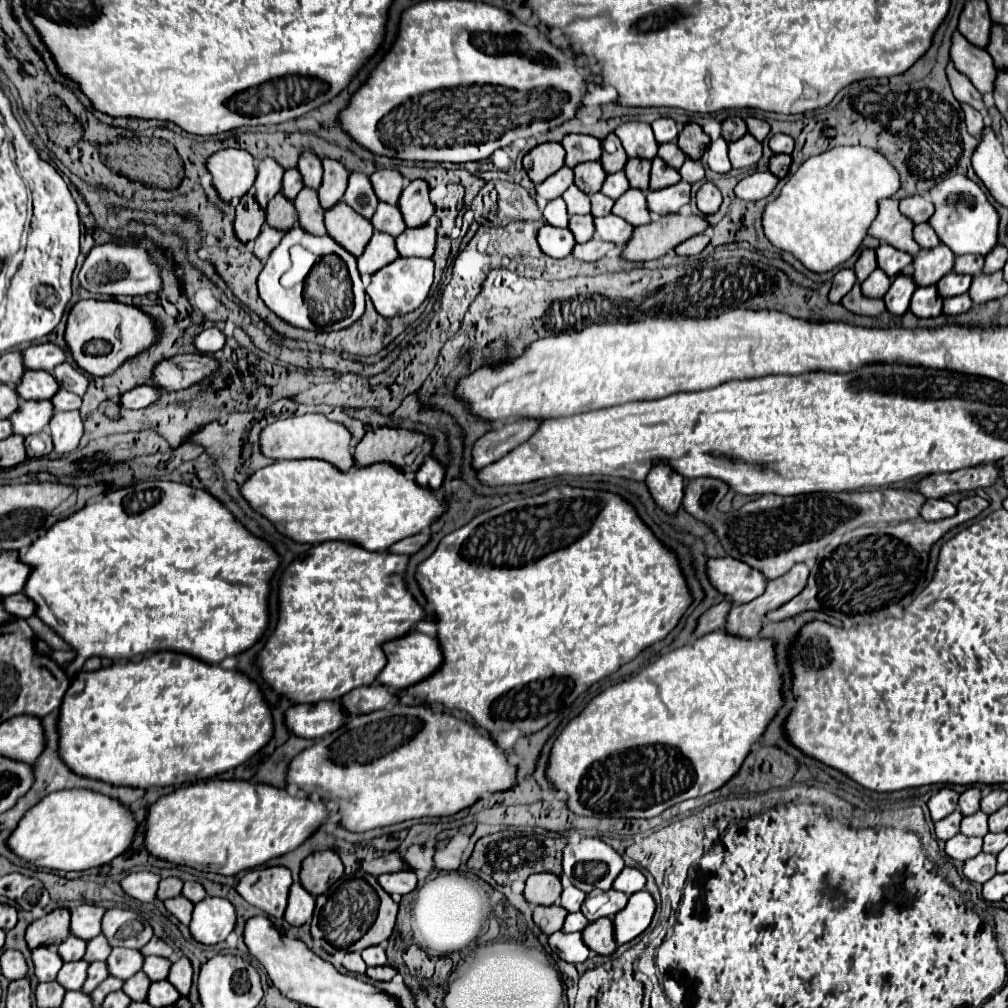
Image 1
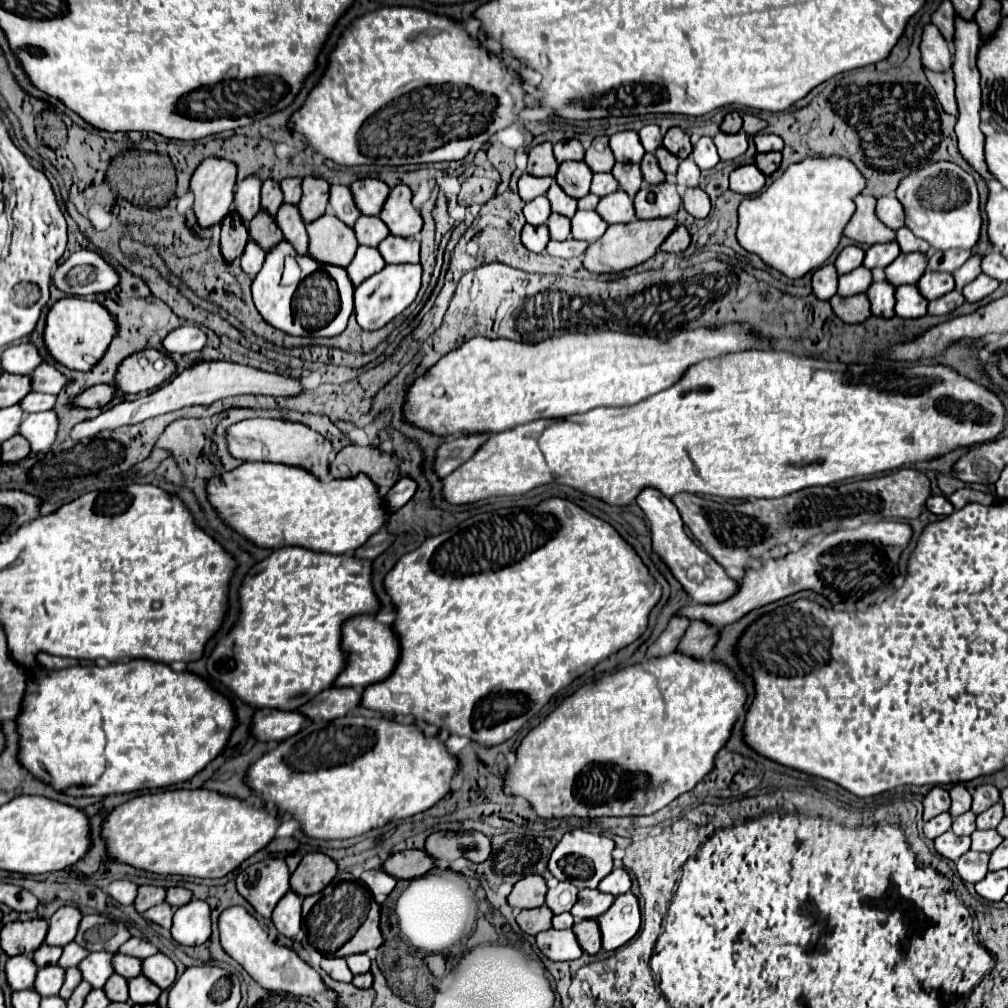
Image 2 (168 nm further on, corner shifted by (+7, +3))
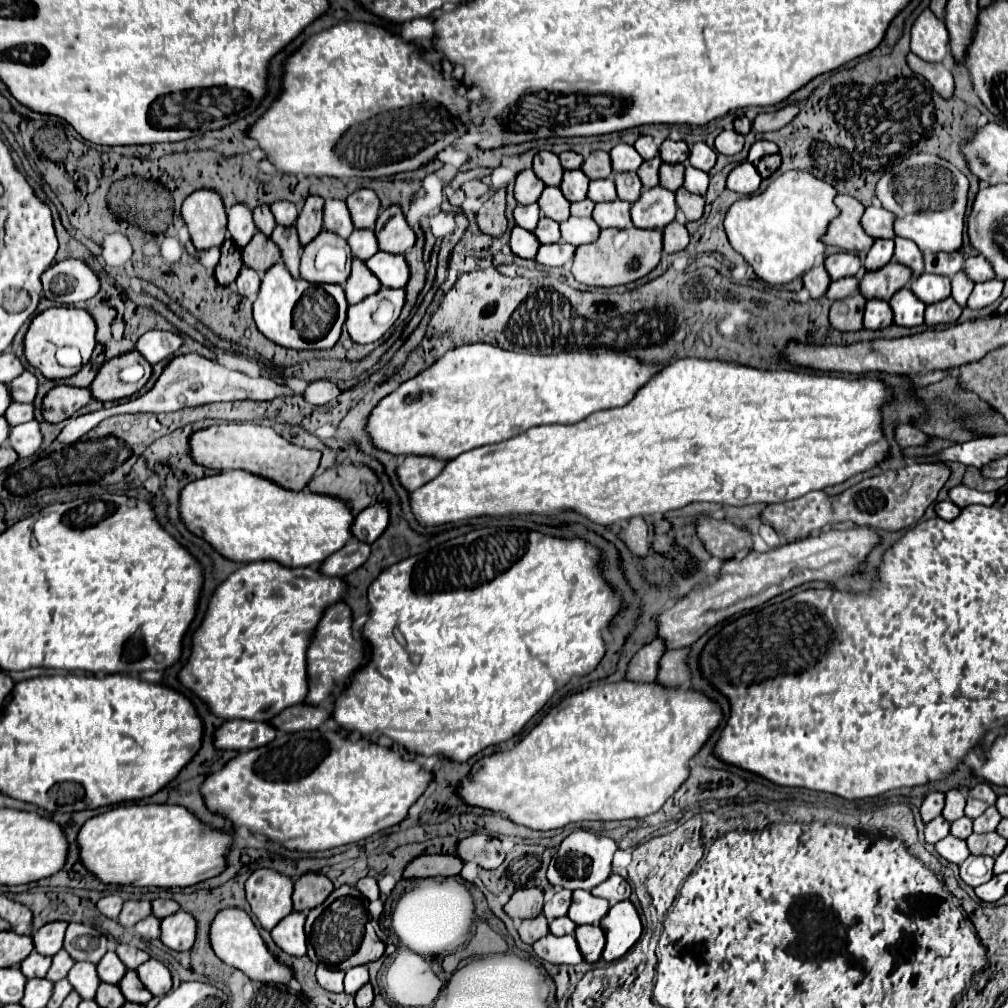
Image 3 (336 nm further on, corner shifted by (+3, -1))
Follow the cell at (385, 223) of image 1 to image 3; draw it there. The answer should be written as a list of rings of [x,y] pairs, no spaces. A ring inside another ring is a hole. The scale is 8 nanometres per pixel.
[[[371,228],[355,230],[355,232],[347,238],[347,244],[351,246],[353,256],[355,256],[355,258],[361,258],[361,260],[369,260],[369,258],[379,250],[377,236],[373,236],[373,230],[371,230]]]

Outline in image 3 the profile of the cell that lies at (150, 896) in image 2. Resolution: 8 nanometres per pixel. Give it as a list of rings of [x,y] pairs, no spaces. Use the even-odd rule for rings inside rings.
[[[127,900],[123,904],[123,910],[119,914],[119,924],[125,928],[135,926],[139,920],[147,918],[151,914],[151,902],[149,900]]]

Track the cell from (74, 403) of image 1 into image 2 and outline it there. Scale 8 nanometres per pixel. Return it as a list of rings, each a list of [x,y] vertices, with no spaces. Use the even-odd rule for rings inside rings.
[[[31,392],[27,394],[19,406],[25,414],[31,414],[31,412],[43,412],[43,410],[51,410],[55,404],[55,396],[51,394],[37,394],[37,392]]]

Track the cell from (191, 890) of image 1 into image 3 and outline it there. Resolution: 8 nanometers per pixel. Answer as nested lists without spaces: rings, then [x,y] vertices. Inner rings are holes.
[[[165,898],[153,900],[153,914],[157,918],[161,918],[161,920],[167,918],[167,916],[171,916],[171,914],[175,914],[177,910],[181,910],[181,908],[179,908],[179,904],[175,900],[165,900]]]

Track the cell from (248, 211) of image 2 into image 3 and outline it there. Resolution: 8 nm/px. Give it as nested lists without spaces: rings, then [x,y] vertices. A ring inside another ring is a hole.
[[[235,204],[227,212],[227,220],[229,220],[227,234],[239,248],[245,248],[249,244],[249,240],[253,238],[253,234],[257,232],[251,214],[253,214],[253,210],[247,204]]]

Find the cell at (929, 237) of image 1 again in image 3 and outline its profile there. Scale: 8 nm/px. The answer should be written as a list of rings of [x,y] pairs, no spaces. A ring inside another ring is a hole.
[[[895,236],[895,258],[909,266],[913,270],[913,276],[919,276],[923,272],[923,254],[917,248],[917,244],[913,244],[913,240],[905,240],[901,236]]]

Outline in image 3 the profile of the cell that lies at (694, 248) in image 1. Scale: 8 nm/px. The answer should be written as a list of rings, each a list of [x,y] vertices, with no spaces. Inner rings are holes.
[[[671,222],[665,230],[663,230],[663,250],[667,254],[673,254],[673,252],[681,252],[685,250],[689,244],[689,232],[683,224],[679,222]]]

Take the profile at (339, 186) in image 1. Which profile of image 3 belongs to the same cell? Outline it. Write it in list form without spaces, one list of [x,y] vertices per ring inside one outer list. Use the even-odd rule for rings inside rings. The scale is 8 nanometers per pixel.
[[[309,196],[305,200],[303,210],[299,212],[297,230],[299,230],[299,240],[303,246],[309,244],[323,230],[323,226],[321,226],[323,204],[325,204],[325,200],[321,196]]]

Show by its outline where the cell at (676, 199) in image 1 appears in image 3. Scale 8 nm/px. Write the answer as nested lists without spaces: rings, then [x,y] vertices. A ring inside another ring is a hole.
[[[655,186],[631,206],[631,220],[637,228],[665,228],[675,220],[675,212],[675,192]]]

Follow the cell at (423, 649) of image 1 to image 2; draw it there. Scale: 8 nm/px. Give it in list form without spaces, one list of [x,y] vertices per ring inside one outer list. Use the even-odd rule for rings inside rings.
[[[359,614],[359,616],[351,616],[349,620],[345,620],[343,630],[341,630],[341,650],[345,654],[347,666],[341,670],[341,674],[333,682],[333,688],[337,686],[339,688],[341,686],[365,688],[367,684],[381,682],[393,672],[397,664],[397,656],[399,656],[399,644],[393,634],[393,628],[379,624],[369,614]]]

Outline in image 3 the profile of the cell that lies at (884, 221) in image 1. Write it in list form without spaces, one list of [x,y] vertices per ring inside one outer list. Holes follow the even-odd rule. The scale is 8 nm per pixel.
[[[837,196],[835,204],[841,208],[841,214],[829,224],[829,232],[823,238],[827,246],[837,246],[847,252],[867,252],[875,238],[861,228],[861,216],[865,206],[853,196]]]

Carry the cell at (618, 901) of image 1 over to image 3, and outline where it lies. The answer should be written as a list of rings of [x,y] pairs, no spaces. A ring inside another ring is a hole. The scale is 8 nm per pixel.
[[[575,890],[573,892],[573,904],[569,908],[569,918],[581,926],[581,924],[593,924],[597,926],[601,918],[609,912],[609,902],[603,898],[595,898],[587,890]]]

